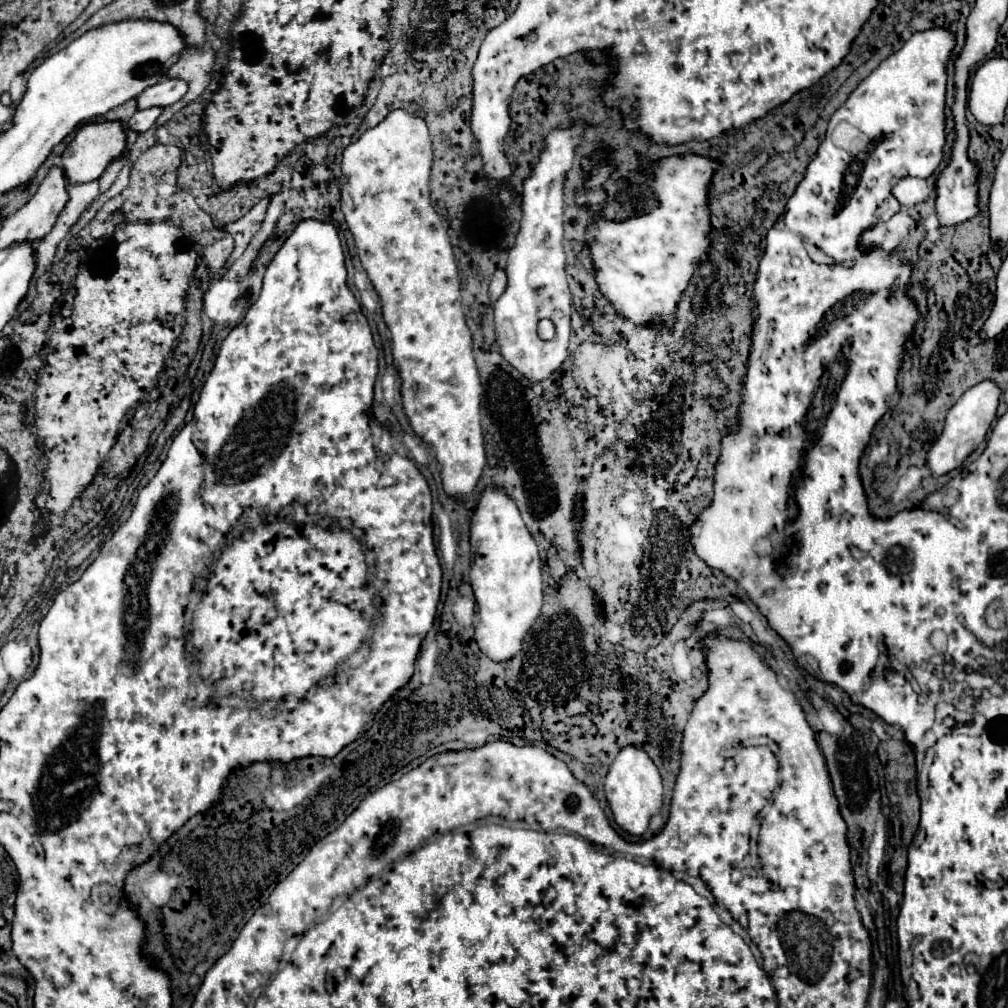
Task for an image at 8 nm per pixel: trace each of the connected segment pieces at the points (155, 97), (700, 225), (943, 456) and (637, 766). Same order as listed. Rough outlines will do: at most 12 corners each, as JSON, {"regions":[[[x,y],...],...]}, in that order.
{"regions":[[[162,80],[136,98],[138,110],[166,108],[186,94],[184,80]],[[704,156],[662,160],[658,208],[586,230],[596,280],[670,328],[714,228]],[[984,380],[950,408],[926,454],[932,476],[960,468],[996,418]],[[636,746],[604,780],[616,824],[632,836],[662,808],[662,778]]]}

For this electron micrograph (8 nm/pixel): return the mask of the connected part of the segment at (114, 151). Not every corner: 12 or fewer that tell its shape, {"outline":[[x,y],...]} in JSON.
{"outline":[[86,124],[62,154],[70,184],[86,184],[126,148],[122,124]]}

